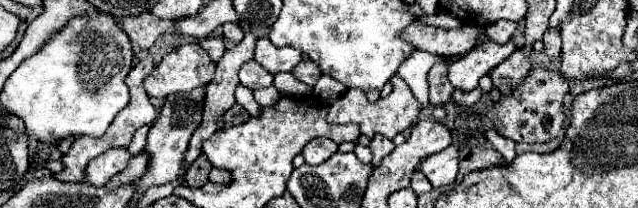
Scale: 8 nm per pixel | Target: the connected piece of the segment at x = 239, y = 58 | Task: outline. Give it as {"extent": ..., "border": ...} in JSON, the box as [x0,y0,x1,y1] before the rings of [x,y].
{"extent":[184,22,256,170],"border":[[[240,22],[242,30],[244,30],[244,40],[240,44],[236,44],[234,48],[226,50],[226,54],[222,56],[222,60],[216,64],[216,74],[212,78],[212,82],[206,86],[206,104],[204,104],[204,118],[202,118],[202,124],[196,128],[196,132],[192,134],[192,142],[188,144],[188,150],[184,154],[184,170],[200,156],[202,152],[202,142],[208,140],[216,130],[218,130],[218,118],[226,114],[226,110],[230,110],[234,104],[236,104],[236,96],[234,96],[234,90],[236,86],[240,84],[238,82],[238,70],[242,64],[250,62],[254,58],[254,46],[256,46],[256,36],[252,34],[250,30],[250,24],[248,22]]]}

